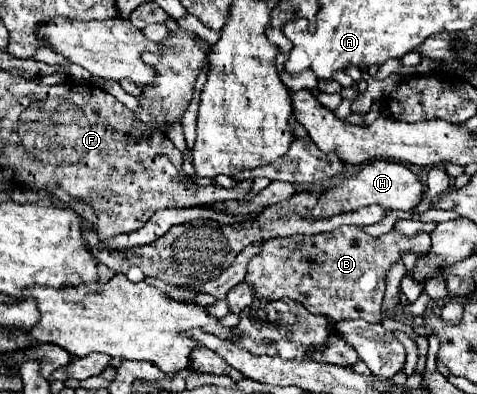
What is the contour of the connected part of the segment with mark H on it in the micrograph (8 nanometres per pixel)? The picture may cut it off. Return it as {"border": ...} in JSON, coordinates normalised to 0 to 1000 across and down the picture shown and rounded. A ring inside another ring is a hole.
{"border":[[[786,409],[786,414],[765,419],[753,434],[753,444],[727,454],[719,470],[673,490],[656,530],[656,556],[690,556],[698,546],[748,536],[769,520],[795,520],[807,536],[820,536],[820,530],[862,536],[883,505],[887,505],[887,470],[862,429],[853,429],[841,414],[824,414],[824,409]]]}

